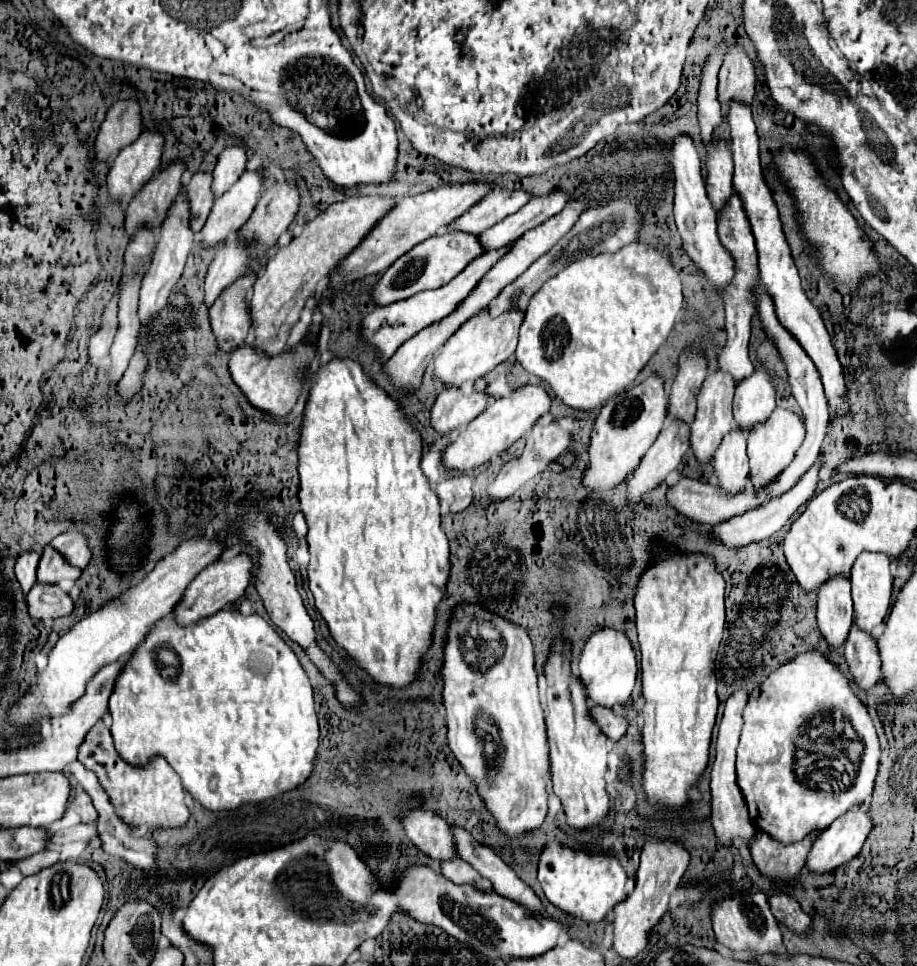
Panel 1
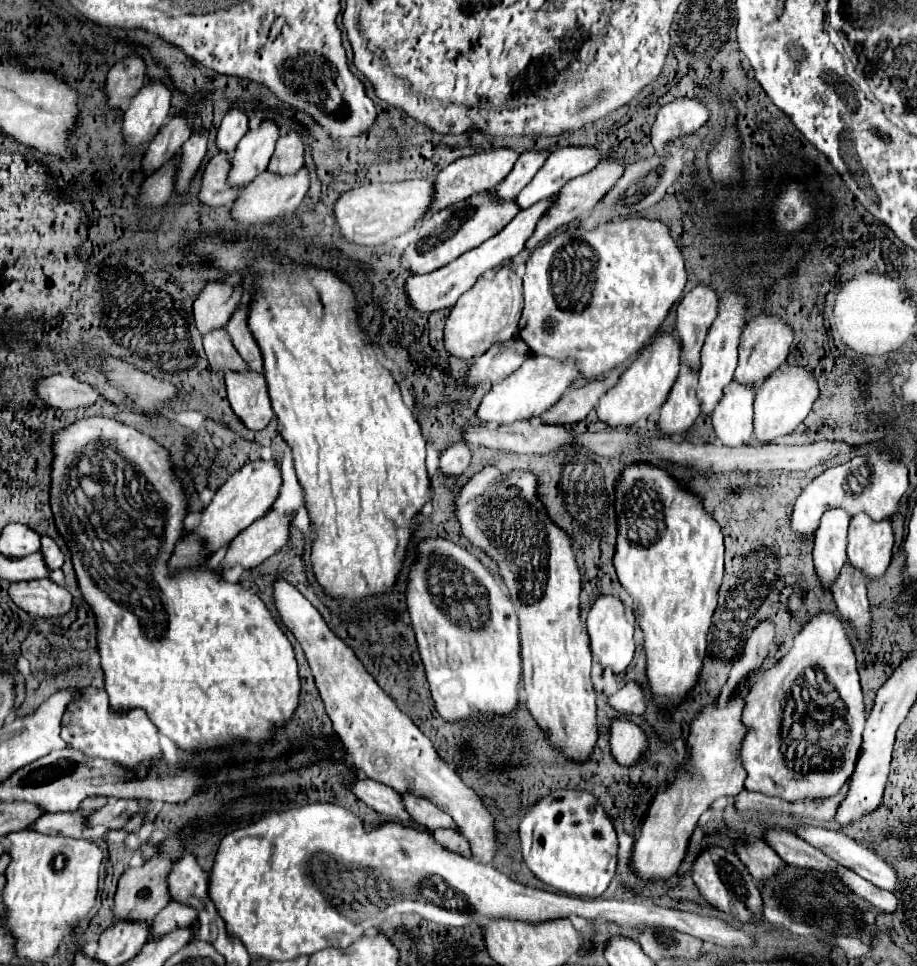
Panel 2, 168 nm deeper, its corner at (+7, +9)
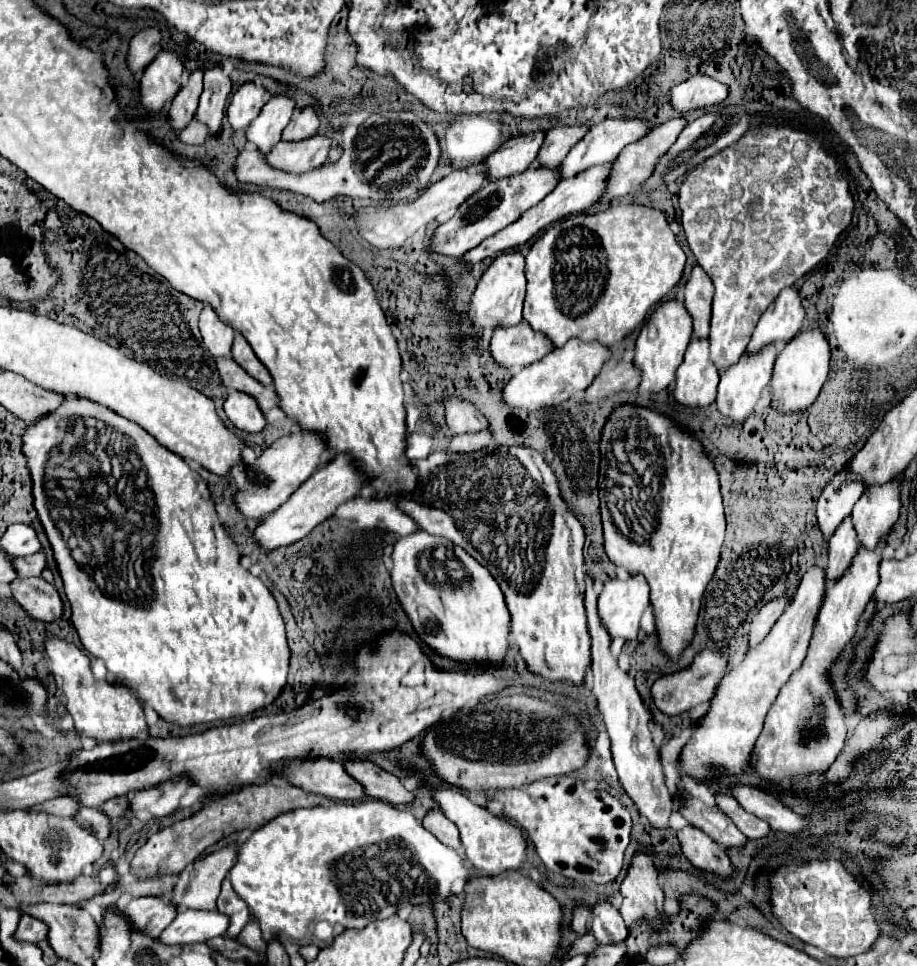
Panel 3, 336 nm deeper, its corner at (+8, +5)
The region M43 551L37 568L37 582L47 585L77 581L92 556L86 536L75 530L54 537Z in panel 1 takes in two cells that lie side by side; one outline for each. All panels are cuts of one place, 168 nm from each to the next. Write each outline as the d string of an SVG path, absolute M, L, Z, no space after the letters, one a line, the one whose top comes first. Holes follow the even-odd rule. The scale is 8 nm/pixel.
M75 530L66 531L54 537L49 546L53 547L62 557L65 557L69 565L81 570L87 567L92 556L86 536Z
M44 546L43 551L37 568L39 584L57 585L60 581L77 581L83 574L83 570L69 565L53 547Z

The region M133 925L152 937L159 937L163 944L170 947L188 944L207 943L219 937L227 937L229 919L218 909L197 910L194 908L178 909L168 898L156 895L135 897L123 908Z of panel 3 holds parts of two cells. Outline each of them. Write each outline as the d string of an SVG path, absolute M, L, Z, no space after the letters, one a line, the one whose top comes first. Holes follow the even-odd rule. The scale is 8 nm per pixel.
M145 895L130 900L123 911L137 930L159 937L178 915L179 909L168 898Z
M179 909L178 915L161 932L159 939L170 947L207 943L219 937L227 937L229 919L218 909Z

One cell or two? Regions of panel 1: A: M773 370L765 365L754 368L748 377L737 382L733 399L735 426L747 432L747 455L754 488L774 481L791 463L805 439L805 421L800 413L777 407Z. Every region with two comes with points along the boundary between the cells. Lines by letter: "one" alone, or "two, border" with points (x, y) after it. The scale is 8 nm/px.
A: two, border (776, 407), (764, 420), (758, 421), (749, 432)

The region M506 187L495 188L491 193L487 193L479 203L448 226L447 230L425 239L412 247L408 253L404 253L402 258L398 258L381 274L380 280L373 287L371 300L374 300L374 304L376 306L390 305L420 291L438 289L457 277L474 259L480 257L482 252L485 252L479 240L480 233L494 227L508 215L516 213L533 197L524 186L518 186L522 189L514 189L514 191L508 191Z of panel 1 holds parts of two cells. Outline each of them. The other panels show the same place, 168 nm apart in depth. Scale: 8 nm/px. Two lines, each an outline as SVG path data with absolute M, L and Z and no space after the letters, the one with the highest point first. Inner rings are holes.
M518 186L522 189L514 191L508 191L506 187L495 188L491 193L487 193L479 203L448 226L447 230L465 231L479 236L508 215L516 213L533 197L524 186Z
M456 230L440 232L412 247L381 274L371 292L371 300L374 300L376 306L390 305L420 291L438 289L457 277L474 259L480 257L482 252L485 252L483 245L479 236L474 233Z

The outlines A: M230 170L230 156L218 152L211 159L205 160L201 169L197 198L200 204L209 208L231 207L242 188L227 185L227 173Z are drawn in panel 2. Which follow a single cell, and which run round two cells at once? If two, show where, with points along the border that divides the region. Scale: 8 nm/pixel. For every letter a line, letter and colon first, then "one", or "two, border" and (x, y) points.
A: one

